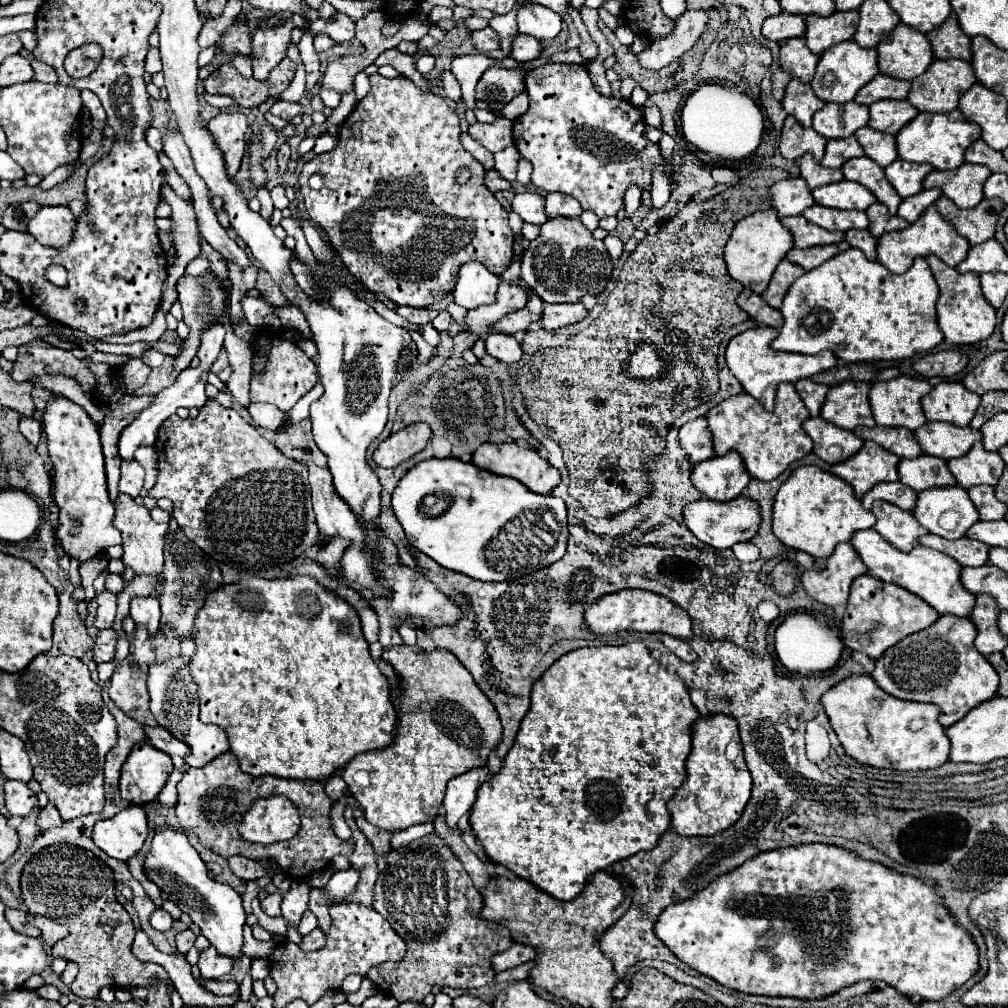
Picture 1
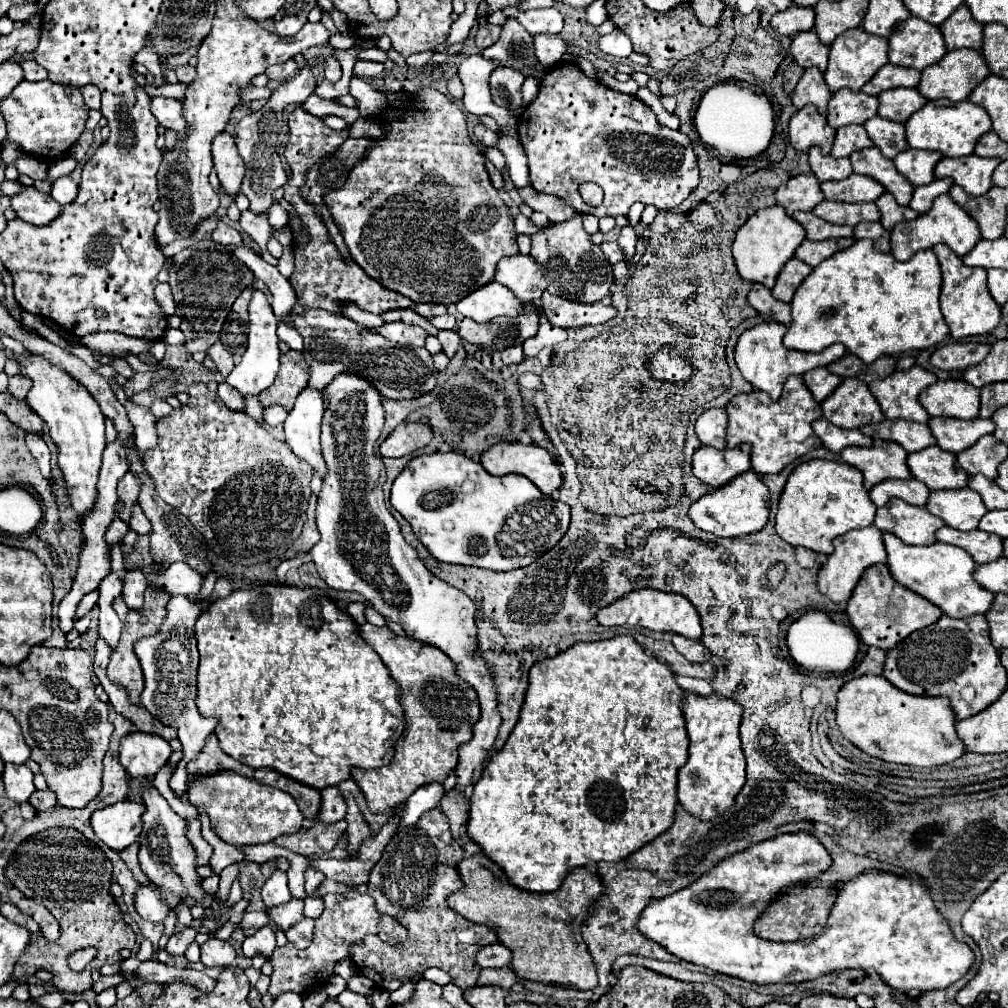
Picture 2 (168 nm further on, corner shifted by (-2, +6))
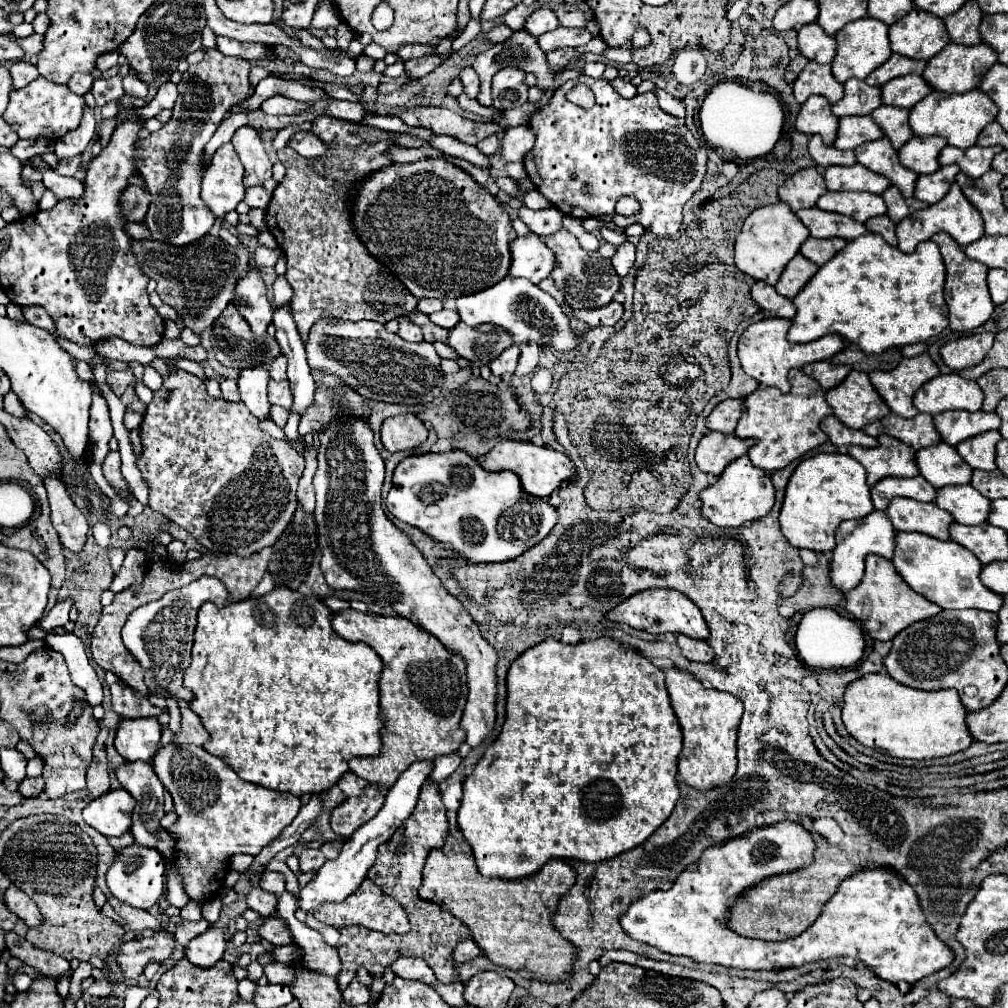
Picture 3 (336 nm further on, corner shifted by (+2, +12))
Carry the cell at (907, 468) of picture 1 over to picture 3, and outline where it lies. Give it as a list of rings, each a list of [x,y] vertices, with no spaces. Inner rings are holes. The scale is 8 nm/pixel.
[[[937,443],[917,451],[919,473],[935,487],[961,485],[971,481],[973,469],[957,455],[955,447],[947,443]]]

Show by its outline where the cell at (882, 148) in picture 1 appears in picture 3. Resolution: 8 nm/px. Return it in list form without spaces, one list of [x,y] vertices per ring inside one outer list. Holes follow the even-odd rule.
[[[881,105],[871,113],[871,117],[881,127],[883,135],[891,141],[895,149],[899,149],[903,143],[907,143],[913,137],[911,127],[907,123],[907,117],[909,117],[907,109],[895,109],[895,107]]]

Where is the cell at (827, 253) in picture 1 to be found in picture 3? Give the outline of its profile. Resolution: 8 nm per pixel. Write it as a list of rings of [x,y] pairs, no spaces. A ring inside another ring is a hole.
[[[809,237],[809,239],[801,245],[799,253],[801,253],[803,257],[811,259],[811,261],[817,263],[817,265],[823,265],[823,263],[829,261],[837,251],[835,251],[831,239],[813,239],[813,237]]]

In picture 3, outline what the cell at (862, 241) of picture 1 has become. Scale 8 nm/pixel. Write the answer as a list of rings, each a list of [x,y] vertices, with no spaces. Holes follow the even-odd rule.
[[[881,215],[881,217],[875,217],[875,219],[867,219],[865,227],[869,231],[873,231],[873,233],[883,235],[883,239],[889,245],[897,245],[897,239],[895,239],[895,223],[887,215]]]

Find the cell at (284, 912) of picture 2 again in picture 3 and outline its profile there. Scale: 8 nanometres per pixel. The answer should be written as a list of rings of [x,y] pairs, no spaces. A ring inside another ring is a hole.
[[[255,887],[247,895],[247,905],[249,905],[249,909],[257,911],[261,917],[271,917],[271,913],[277,909],[277,897],[263,891],[261,887]]]

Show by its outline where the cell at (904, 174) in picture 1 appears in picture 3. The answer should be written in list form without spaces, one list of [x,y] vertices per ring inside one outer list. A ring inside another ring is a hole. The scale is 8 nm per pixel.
[[[911,137],[907,145],[899,149],[899,161],[903,167],[915,171],[917,175],[927,175],[939,169],[939,163],[935,165],[935,159],[939,151],[947,145],[941,137]]]

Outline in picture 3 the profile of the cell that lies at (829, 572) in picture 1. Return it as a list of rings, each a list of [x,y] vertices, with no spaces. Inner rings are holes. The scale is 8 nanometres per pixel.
[[[873,511],[863,519],[855,519],[855,521],[843,521],[837,531],[835,531],[835,539],[837,545],[833,549],[833,561],[831,561],[831,571],[829,571],[829,579],[831,585],[841,591],[847,593],[853,587],[859,585],[861,577],[863,577],[863,567],[865,567],[865,557],[869,553],[881,555],[885,559],[893,557],[893,547],[895,547],[895,527],[891,525],[891,521],[887,519],[887,515],[883,511]]]

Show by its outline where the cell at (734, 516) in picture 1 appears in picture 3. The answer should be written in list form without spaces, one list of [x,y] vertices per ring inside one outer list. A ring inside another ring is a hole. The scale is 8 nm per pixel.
[[[743,455],[731,463],[715,485],[699,493],[701,513],[717,527],[741,527],[745,521],[757,521],[765,517],[775,503],[775,489],[769,475],[763,469],[751,465],[749,457]]]

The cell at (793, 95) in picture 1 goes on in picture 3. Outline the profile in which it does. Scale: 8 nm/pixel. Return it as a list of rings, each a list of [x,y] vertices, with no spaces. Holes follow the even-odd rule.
[[[809,61],[793,83],[793,95],[797,103],[803,103],[809,95],[823,95],[833,105],[843,97],[843,85],[831,75],[831,65]]]

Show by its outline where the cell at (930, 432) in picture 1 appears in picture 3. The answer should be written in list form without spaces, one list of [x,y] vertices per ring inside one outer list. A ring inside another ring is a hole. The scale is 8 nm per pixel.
[[[945,411],[939,415],[933,415],[933,423],[941,439],[955,447],[965,439],[997,429],[1001,425],[1001,419],[997,413],[985,413],[985,411],[975,411],[975,413]]]

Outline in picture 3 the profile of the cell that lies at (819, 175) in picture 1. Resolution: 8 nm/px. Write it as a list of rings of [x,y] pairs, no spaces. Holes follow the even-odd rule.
[[[813,135],[809,141],[809,155],[819,167],[831,167],[831,165],[855,165],[857,159],[853,151],[839,151],[835,147],[827,147],[819,135]]]

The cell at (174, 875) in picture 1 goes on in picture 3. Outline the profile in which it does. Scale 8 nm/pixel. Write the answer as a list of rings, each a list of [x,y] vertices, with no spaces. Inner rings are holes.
[[[133,761],[133,763],[125,763],[121,765],[117,771],[117,779],[123,785],[123,789],[127,789],[133,799],[137,799],[135,809],[133,809],[133,825],[131,825],[131,835],[135,839],[137,845],[155,849],[159,843],[159,821],[165,817],[165,809],[163,809],[163,791],[165,787],[161,785],[159,777],[153,771],[153,765],[147,761]]]

